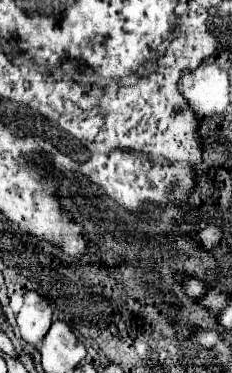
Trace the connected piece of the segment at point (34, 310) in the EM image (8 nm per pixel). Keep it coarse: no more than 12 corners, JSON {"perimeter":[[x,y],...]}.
{"perimeter":[[26,291],[16,319],[20,337],[40,347],[52,325],[52,307]]}

